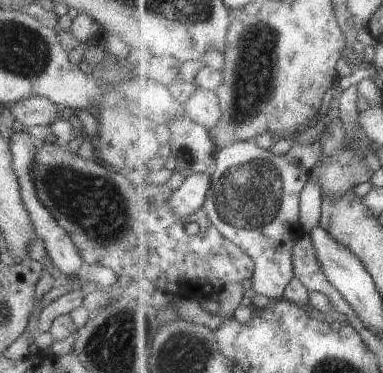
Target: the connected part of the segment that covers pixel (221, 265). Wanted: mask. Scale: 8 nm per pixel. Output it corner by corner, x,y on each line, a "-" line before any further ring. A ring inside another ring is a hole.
40,142
32,175
40,203
69,235
83,265
98,263
110,268
122,283
147,290
155,299
189,297
201,300
218,294
228,283
242,284
252,279
253,257
216,227
205,206
183,216
173,210
171,197
175,194
175,182
170,179
161,180
151,175
132,177
98,160
86,161
56,142

